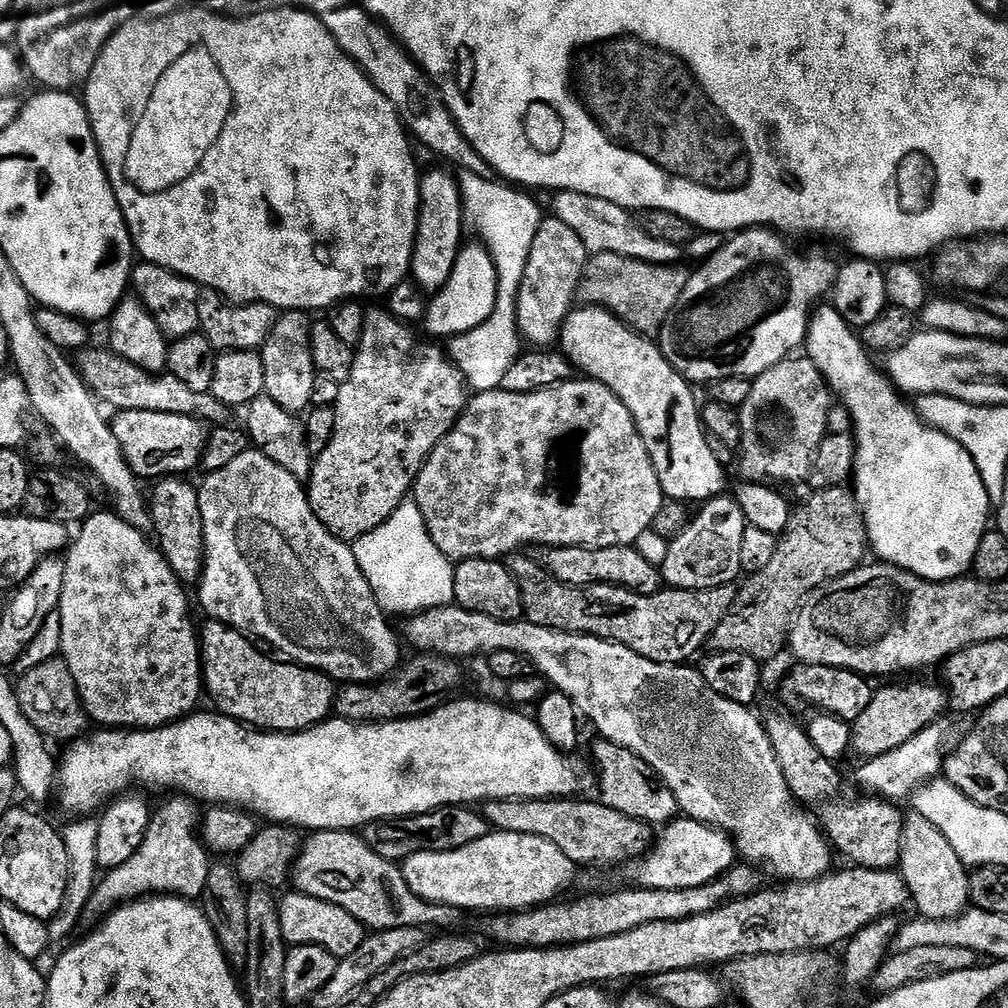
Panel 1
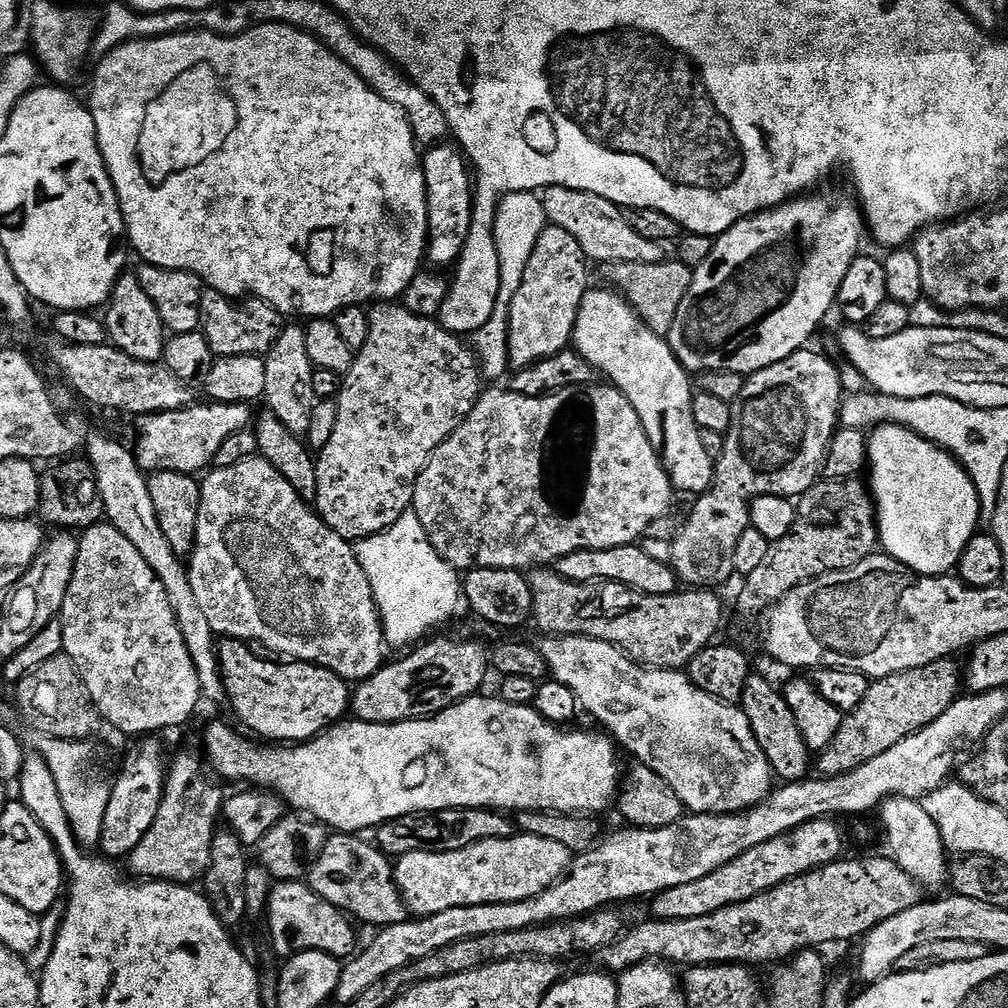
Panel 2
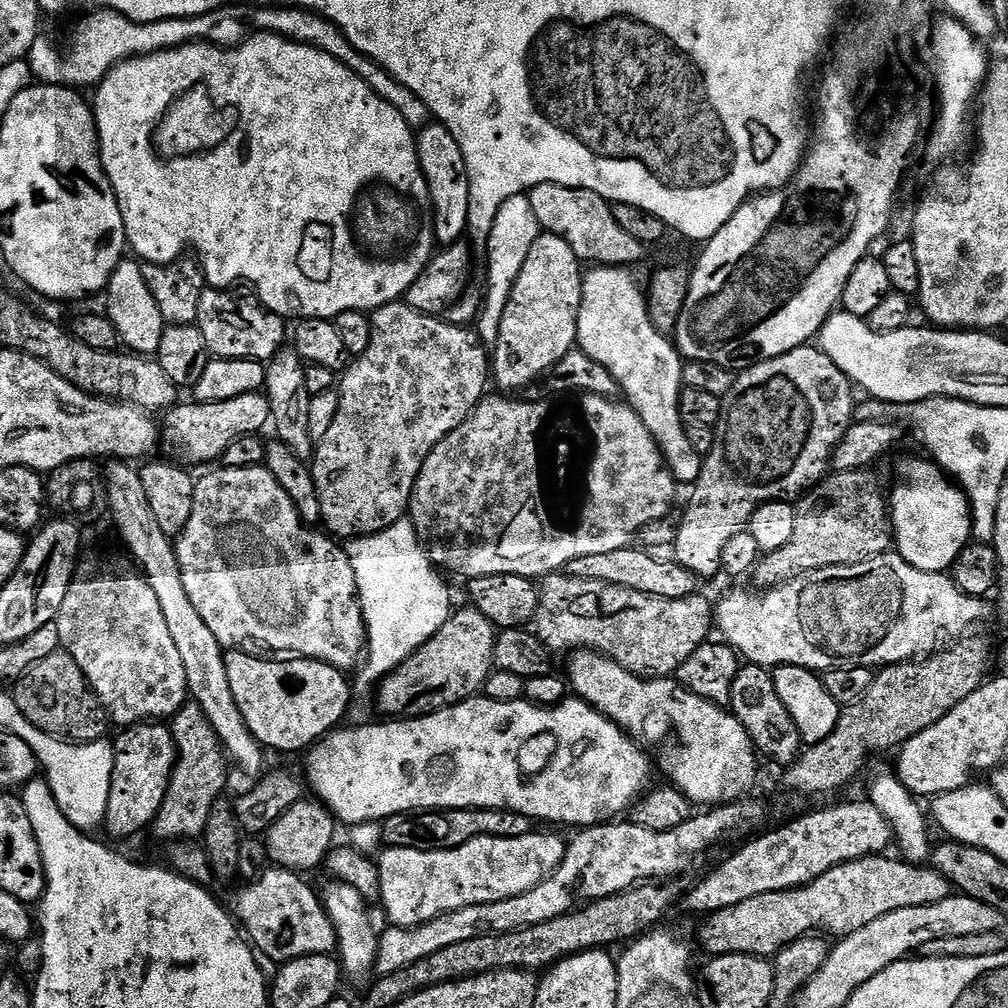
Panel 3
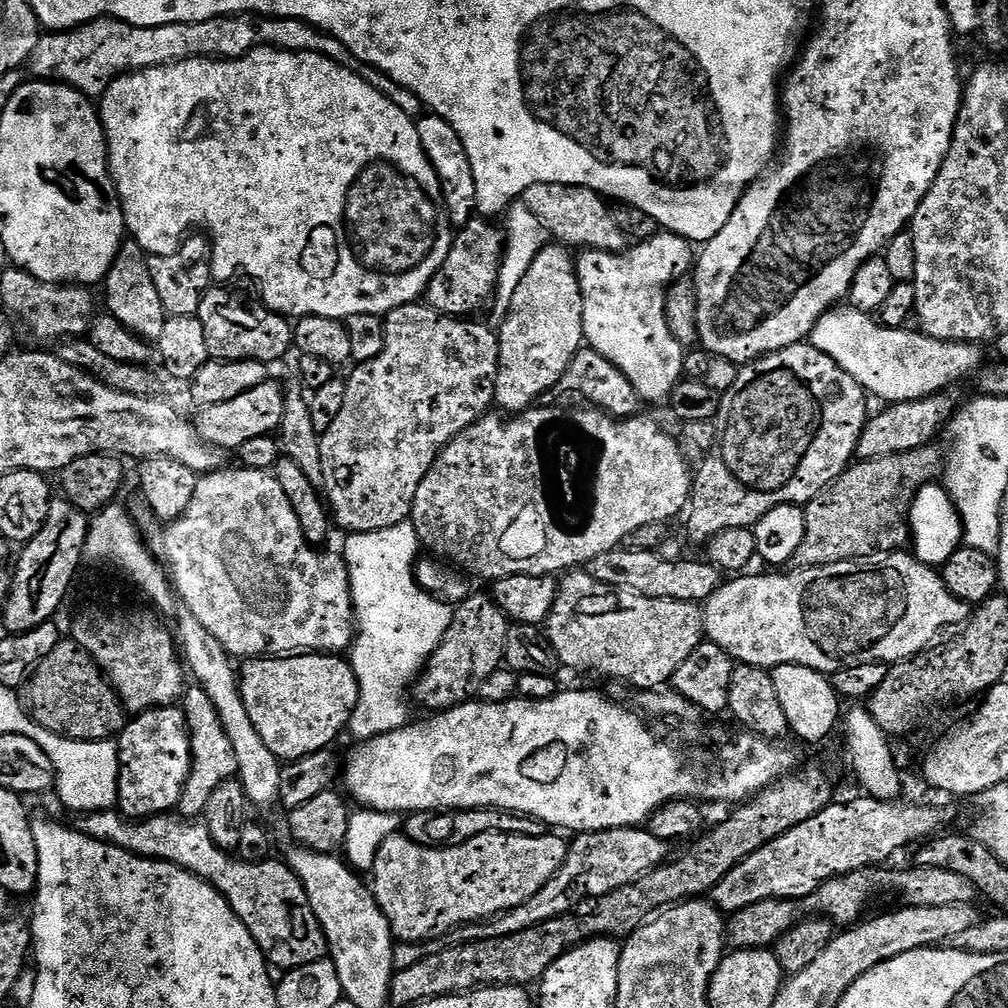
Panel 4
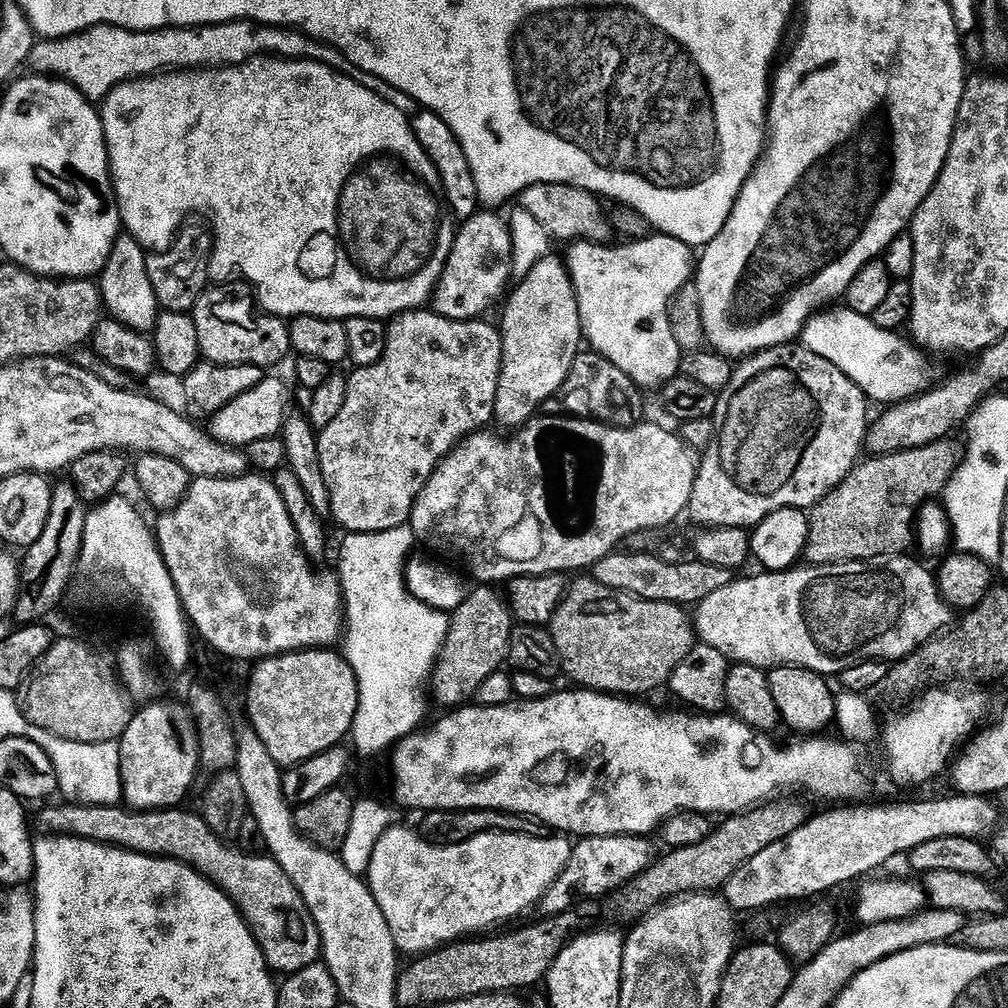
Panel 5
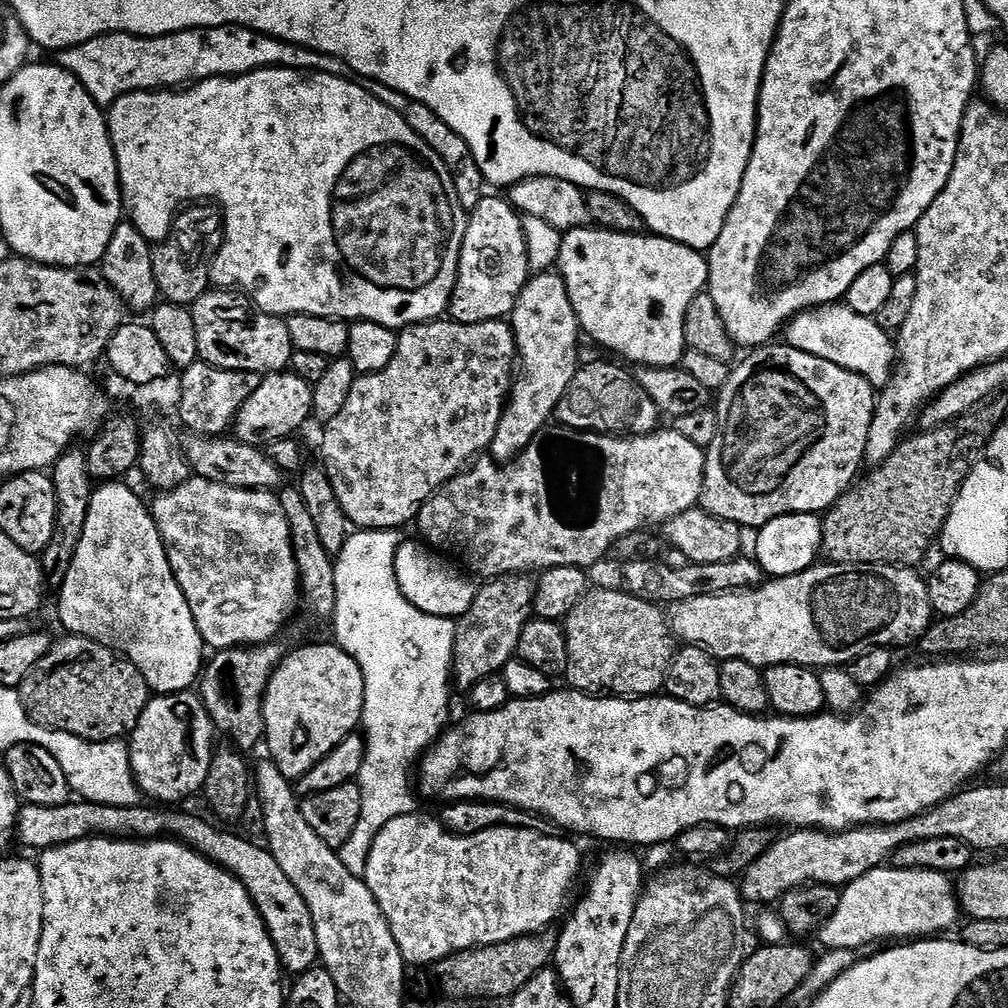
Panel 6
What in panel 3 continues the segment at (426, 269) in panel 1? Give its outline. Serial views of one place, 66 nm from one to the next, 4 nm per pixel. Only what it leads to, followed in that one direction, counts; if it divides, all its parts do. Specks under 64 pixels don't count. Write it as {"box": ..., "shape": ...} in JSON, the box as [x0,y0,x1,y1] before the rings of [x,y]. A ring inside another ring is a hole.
{"box":[415,122,470,246],"shape":[[[429,122],[415,133],[415,138],[418,162],[432,199],[432,229],[436,231],[436,243],[440,246],[459,244],[468,231],[470,214],[470,182],[466,158],[462,158],[462,146],[454,142],[454,134],[439,122]]]}

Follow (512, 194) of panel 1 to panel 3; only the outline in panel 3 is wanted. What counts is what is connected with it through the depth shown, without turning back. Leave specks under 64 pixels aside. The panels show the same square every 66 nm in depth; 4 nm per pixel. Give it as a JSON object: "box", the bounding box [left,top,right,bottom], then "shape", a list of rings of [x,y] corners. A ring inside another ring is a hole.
{"box":[474,195,541,346],"shape":[[[527,195],[515,196],[502,202],[502,210],[498,210],[498,218],[494,218],[494,230],[490,230],[490,238],[486,245],[488,293],[483,293],[480,315],[474,324],[475,332],[480,335],[485,345],[492,346],[496,343],[498,326],[502,326],[502,314],[506,314],[506,302],[510,302],[510,290],[514,290],[514,282],[518,282],[518,274],[522,274],[526,256],[530,254],[530,248],[540,237],[541,231]]]}

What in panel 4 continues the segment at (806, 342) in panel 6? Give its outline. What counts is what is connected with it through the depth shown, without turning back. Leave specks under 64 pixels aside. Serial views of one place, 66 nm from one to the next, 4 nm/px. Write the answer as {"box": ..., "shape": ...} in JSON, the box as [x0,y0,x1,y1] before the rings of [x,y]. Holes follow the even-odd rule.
{"box":[810,306,984,404],"shape":[[[840,306],[827,312],[814,326],[810,342],[822,354],[834,358],[846,374],[863,386],[865,393],[877,396],[880,400],[888,400],[892,404],[902,404],[908,401],[922,401],[937,393],[948,390],[951,384],[960,384],[968,380],[984,364],[981,349],[975,344],[960,344],[956,340],[936,340],[926,336],[919,330],[908,332],[907,327],[884,328],[869,313],[860,312],[851,306]]]}

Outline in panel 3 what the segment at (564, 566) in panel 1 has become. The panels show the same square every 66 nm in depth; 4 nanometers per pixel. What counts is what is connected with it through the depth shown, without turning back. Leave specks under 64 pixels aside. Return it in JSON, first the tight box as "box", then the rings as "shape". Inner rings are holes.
{"box":[566,546,701,600],"shape":[[[629,546],[609,550],[606,554],[586,554],[586,558],[574,558],[574,562],[568,564],[566,572],[574,578],[606,582],[663,600],[681,600],[687,596],[695,596],[701,591],[701,577],[686,570],[686,566],[682,566],[674,558],[663,560],[660,556],[663,555],[653,554],[639,546]]]}

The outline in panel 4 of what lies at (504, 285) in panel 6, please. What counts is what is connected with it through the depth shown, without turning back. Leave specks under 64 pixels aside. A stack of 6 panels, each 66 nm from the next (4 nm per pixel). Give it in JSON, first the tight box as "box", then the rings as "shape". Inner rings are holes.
{"box":[426,218,505,318],"shape":[[[473,218],[453,235],[450,254],[446,262],[428,283],[426,304],[433,313],[457,318],[471,317],[475,308],[480,308],[493,299],[500,267],[504,261],[505,233],[495,228],[495,223],[484,218]]]}

